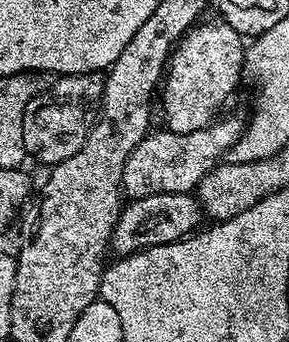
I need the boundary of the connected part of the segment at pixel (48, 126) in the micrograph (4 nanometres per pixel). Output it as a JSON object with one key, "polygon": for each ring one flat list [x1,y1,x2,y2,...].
{"polygon":[[102,73,59,76,37,100,29,101,22,120,22,138,27,154,45,167,64,163,86,141,102,107]]}

